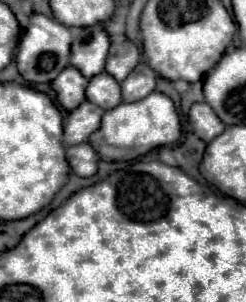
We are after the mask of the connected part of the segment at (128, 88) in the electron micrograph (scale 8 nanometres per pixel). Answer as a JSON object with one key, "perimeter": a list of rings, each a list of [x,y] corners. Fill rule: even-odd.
{"perimeter":[[[141,62],[121,84],[123,90],[123,102],[137,102],[139,98],[145,98],[155,90],[157,72],[149,68],[149,64]]]}

